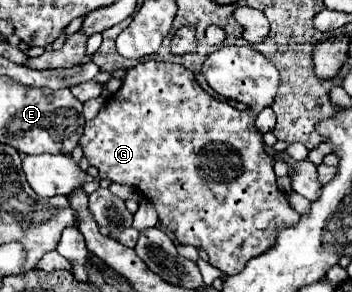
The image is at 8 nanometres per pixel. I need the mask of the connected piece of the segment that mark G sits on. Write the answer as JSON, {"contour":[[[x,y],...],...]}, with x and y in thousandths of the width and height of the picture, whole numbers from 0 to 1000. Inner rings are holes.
{"contour":[[[719,171],[719,219],[707,219],[696,240],[736,247],[753,267],[741,281],[747,315],[736,356],[679,384],[645,349],[611,349],[611,336],[588,329],[588,315],[560,288],[554,253],[526,226],[446,205],[395,212],[389,226],[361,233],[355,260],[344,267],[344,301],[315,322],[315,342],[304,342],[281,390],[241,425],[241,452],[224,479],[241,541],[281,582],[287,610],[401,658],[440,699],[457,767],[497,801],[503,829],[582,849],[599,911],[656,945],[679,938],[719,877],[759,863],[781,836],[798,781],[838,774],[855,747],[821,705],[815,664],[787,644],[787,603],[776,589],[781,548],[753,527],[747,473],[724,438],[730,390],[770,363],[787,329],[793,247],[730,171]]]}

